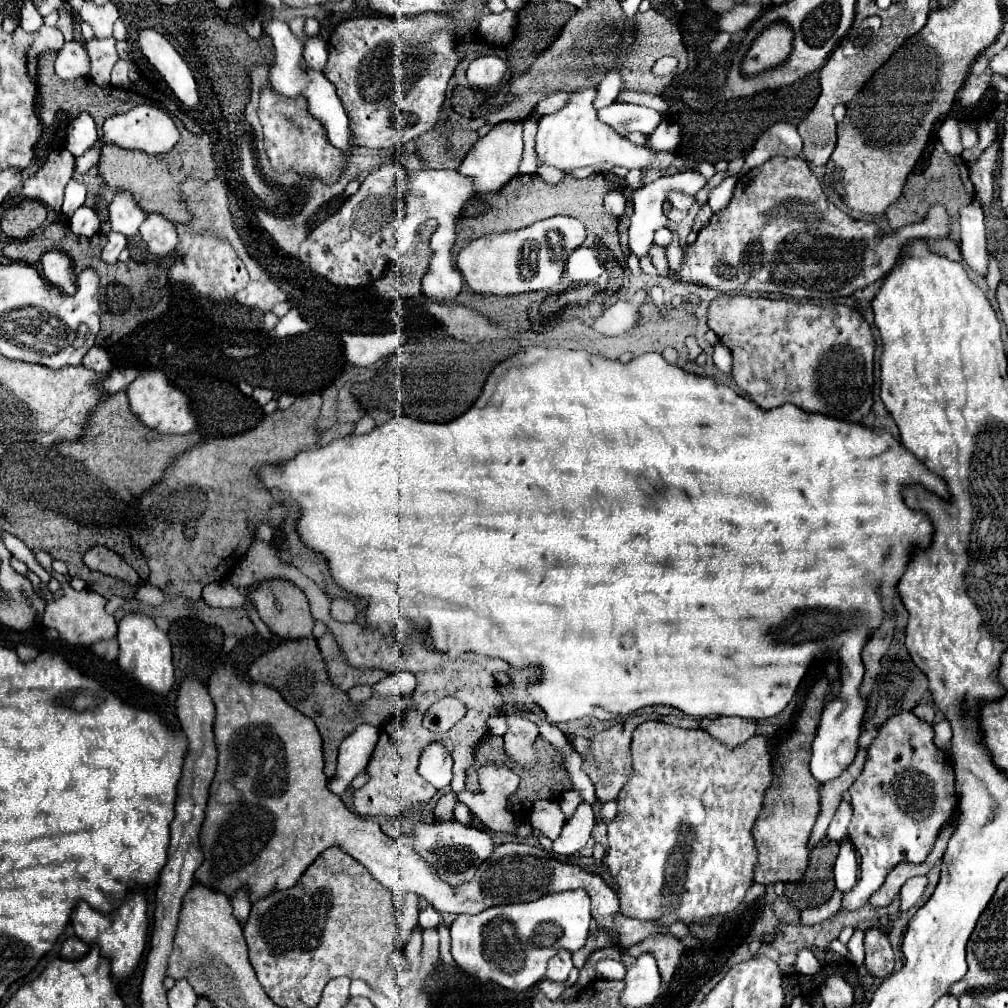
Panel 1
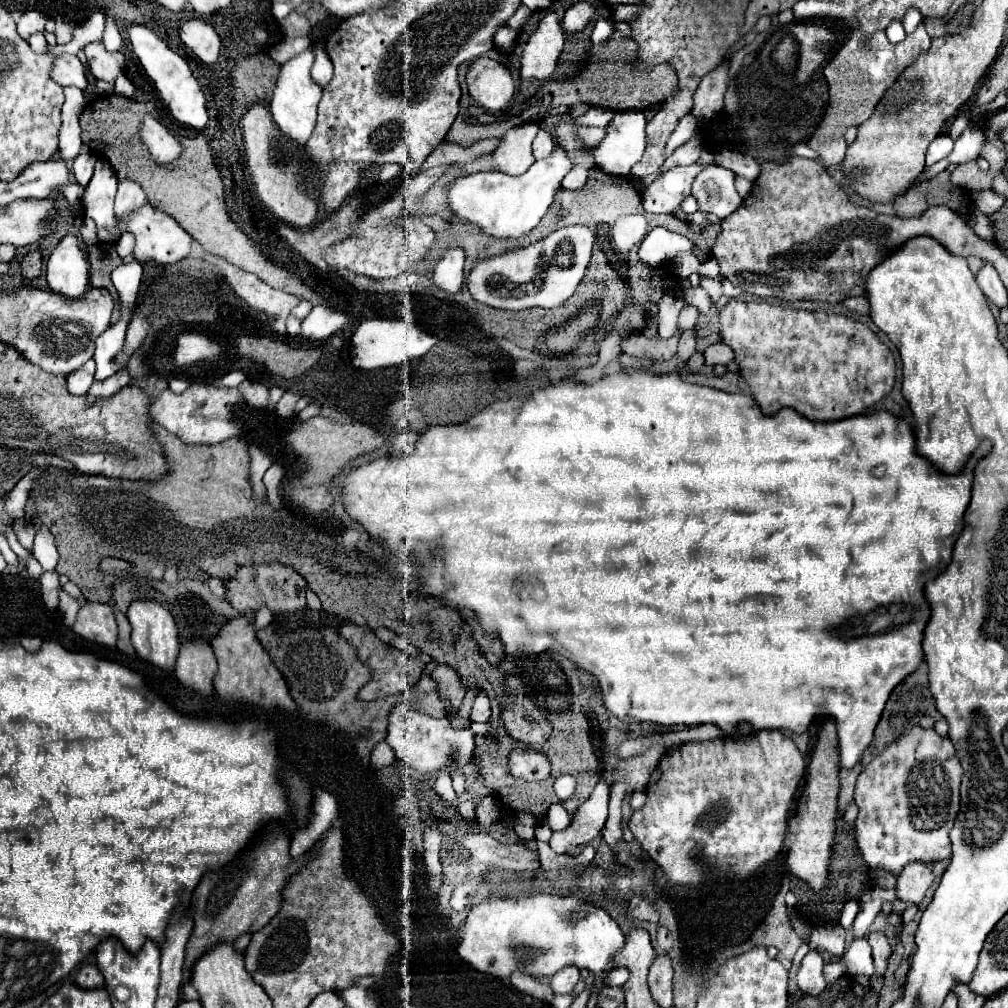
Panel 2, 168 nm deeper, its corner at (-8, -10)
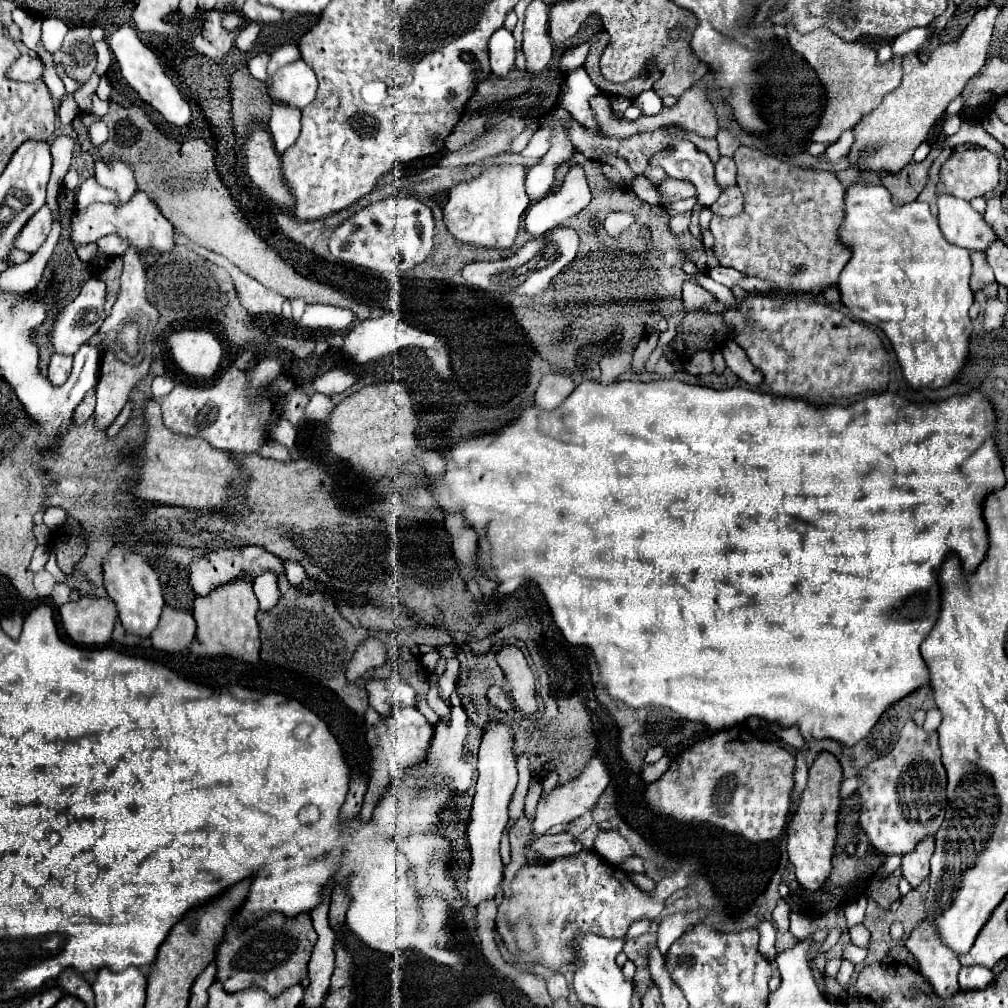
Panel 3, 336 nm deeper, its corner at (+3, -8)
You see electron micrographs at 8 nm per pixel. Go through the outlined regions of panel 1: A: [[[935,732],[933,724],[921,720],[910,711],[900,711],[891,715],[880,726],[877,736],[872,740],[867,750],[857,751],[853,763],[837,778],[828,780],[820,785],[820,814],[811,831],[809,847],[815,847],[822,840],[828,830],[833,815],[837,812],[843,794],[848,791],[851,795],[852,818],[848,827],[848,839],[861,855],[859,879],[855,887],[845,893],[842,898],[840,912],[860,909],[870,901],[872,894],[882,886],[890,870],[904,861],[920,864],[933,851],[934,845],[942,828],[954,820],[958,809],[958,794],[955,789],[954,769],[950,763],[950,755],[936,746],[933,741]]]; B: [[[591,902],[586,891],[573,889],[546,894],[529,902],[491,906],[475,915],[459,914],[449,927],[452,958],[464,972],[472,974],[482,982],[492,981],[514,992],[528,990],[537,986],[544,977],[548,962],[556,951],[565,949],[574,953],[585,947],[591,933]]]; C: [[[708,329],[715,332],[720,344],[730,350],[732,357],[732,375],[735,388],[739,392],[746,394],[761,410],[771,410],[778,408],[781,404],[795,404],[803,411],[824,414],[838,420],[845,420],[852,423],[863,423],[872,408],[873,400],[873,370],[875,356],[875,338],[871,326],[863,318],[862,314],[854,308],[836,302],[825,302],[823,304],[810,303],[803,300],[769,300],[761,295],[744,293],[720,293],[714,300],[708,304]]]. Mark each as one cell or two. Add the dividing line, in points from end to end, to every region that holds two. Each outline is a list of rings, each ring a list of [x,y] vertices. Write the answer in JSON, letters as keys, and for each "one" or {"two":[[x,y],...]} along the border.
{"A":{"two":[[866,750],[863,767],[848,790]]},"B":"one","C":"one"}

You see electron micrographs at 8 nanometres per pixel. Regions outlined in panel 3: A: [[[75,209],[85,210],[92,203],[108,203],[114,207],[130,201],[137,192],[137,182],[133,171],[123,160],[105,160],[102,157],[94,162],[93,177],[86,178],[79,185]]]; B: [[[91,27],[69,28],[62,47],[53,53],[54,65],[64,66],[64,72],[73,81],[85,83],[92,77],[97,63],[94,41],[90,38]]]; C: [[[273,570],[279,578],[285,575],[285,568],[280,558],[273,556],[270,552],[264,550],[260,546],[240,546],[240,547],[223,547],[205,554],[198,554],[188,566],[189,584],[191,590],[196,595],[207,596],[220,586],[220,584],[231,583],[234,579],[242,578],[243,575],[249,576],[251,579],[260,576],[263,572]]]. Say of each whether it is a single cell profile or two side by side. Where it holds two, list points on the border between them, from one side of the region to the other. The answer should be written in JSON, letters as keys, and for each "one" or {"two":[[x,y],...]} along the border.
{"A":{"two":[[92,177],[105,188],[111,188],[116,193],[120,203]]},"B":"one","C":"one"}

